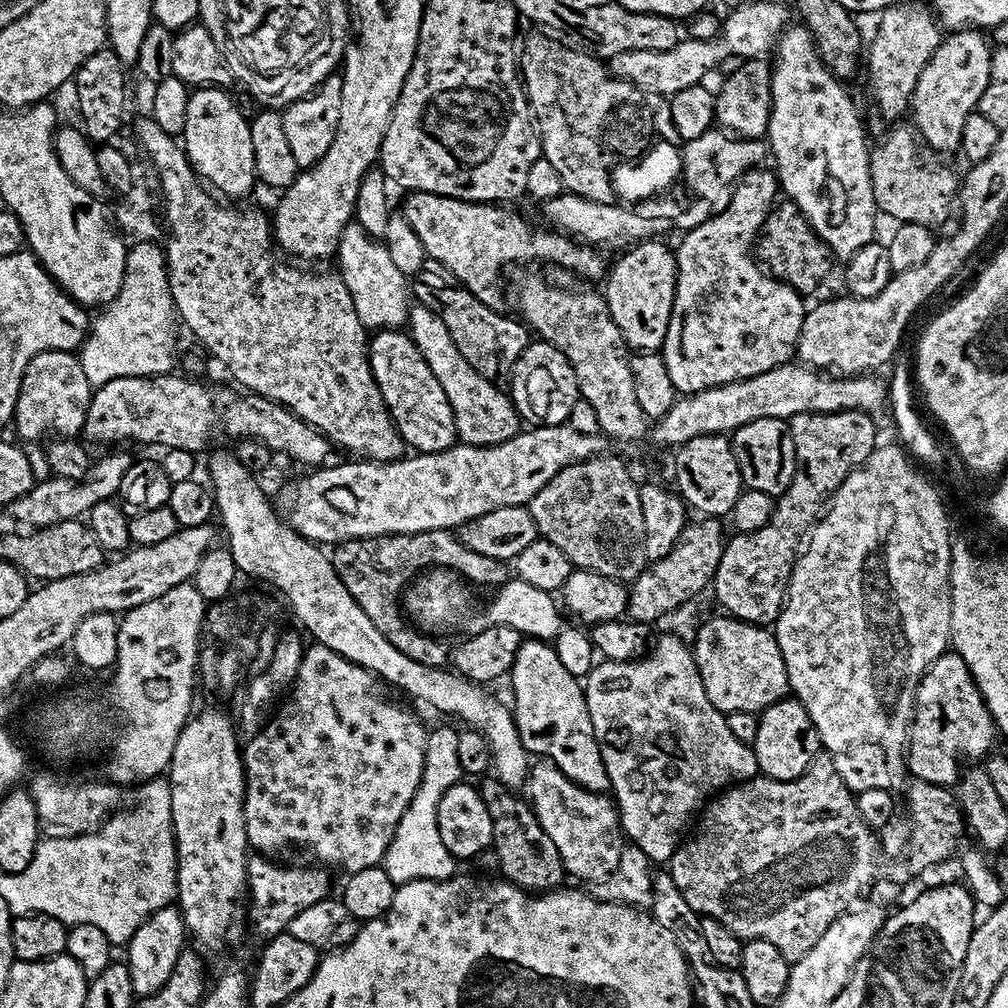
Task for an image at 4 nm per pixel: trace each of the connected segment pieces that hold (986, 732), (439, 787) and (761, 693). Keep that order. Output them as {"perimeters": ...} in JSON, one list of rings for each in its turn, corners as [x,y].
{"perimeters":[[[[953,655],[939,656],[929,668],[924,669],[918,684],[920,686],[916,690],[916,718],[912,722],[912,737],[908,736],[906,740],[905,769],[911,777],[925,780],[928,784],[955,785],[962,775],[960,760],[976,760],[979,756],[987,757],[993,751],[991,750],[992,732],[994,736],[992,716],[985,708],[984,701],[981,700],[964,665]]],[[[438,728],[432,731],[428,738],[425,737],[425,775],[421,777],[421,783],[416,788],[412,798],[413,804],[405,809],[392,829],[392,836],[382,859],[384,872],[392,880],[393,885],[399,886],[411,880],[448,880],[457,875],[457,861],[442,846],[436,833],[435,822],[440,793],[451,788],[458,780],[456,776],[459,767],[456,752],[457,738],[458,734],[455,731],[452,732],[446,728]]],[[[723,619],[706,621],[696,632],[696,645],[693,643],[690,648],[703,699],[708,699],[721,714],[759,714],[777,700],[785,699],[789,691],[784,660],[776,648],[775,639],[769,633],[767,636],[763,627]]]]}

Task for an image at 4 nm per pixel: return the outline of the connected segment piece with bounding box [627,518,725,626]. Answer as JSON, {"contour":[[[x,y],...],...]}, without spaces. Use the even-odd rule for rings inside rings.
{"contour":[[[704,518],[699,522],[701,524],[689,523],[684,527],[670,554],[666,554],[661,560],[651,561],[647,565],[648,569],[633,582],[632,597],[628,600],[629,621],[649,626],[655,620],[670,615],[675,608],[682,607],[687,600],[694,599],[703,588],[705,591],[711,585],[725,541],[720,540],[719,519]]]}

